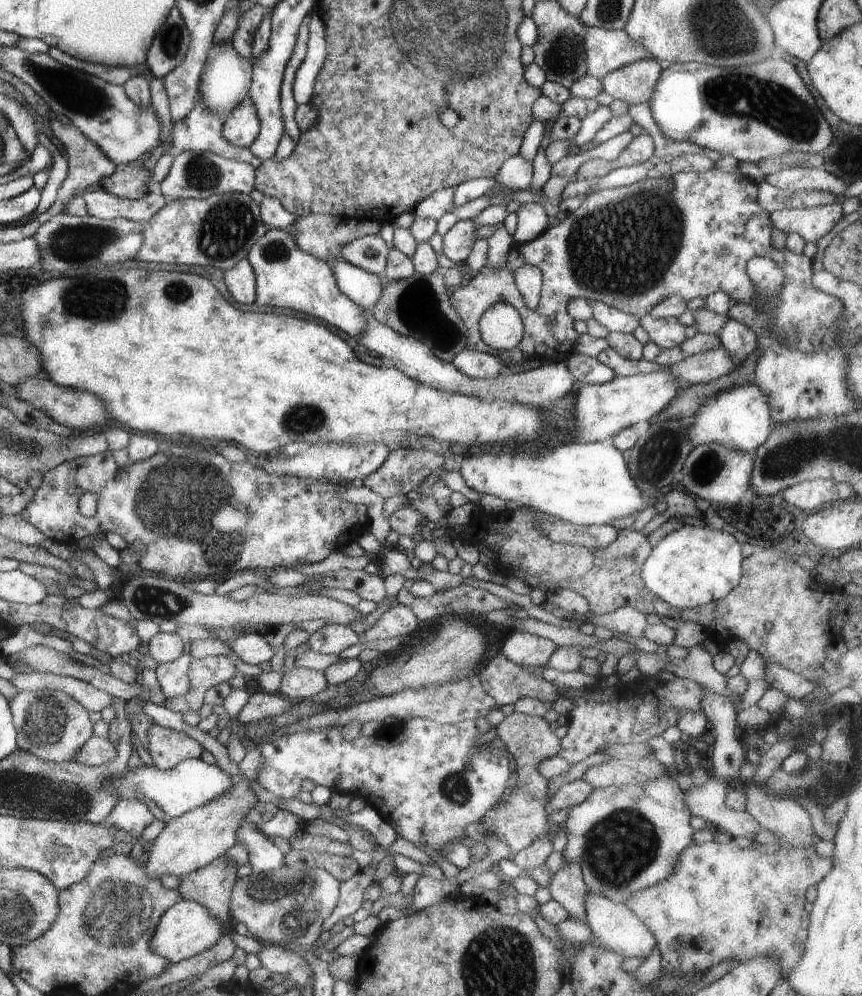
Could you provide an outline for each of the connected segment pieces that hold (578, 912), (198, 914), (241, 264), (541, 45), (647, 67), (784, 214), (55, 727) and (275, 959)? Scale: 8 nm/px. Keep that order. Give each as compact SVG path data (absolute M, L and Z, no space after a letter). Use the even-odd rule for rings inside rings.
M564 862L555 872L548 886L551 899L565 908L570 920L585 923L585 894L588 888L583 882L581 868L577 862Z
M187 899L179 900L159 917L156 928L151 934L151 940L149 940L149 950L153 954L165 958L170 964L177 964L177 962L195 956L195 954L213 946L223 935L221 930L223 930L221 922L217 918L213 918L209 914L209 910L202 904Z
M241 259L235 266L225 270L226 289L233 296L233 300L241 304L253 304L255 302L255 278L249 261Z
M537 1L534 3L530 17L537 28L537 38L532 49L534 62L543 71L547 82L571 88L575 80L585 76L585 52L583 52L583 24L577 16L567 14L556 1Z
M635 60L600 78L603 92L628 105L648 103L661 69L655 60Z
M835 196L834 201L827 206L779 208L775 212L768 213L772 228L786 235L798 234L806 242L816 242L842 217L842 202L845 198Z
M18 691L9 702L14 726L17 728L18 748L44 761L71 761L75 750L92 735L92 724L87 717L87 711L71 696L61 691Z
M263 943L256 955L260 966L269 970L276 978L283 973L289 973L295 966L308 965L301 956L273 943Z

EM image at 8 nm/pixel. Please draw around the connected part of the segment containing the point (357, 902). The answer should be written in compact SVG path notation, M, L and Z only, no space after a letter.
M375 865L365 866L347 880L339 883L335 908L323 920L320 932L330 930L337 920L342 920L345 916L351 916L361 906L363 901L362 894L366 887L372 883L374 873Z

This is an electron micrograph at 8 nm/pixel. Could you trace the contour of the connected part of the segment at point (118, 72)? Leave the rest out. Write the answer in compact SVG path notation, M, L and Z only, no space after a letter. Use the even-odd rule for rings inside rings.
M49 48L46 52L53 60L60 62L69 69L80 70L81 73L96 76L99 80L104 80L107 84L123 86L129 78L135 75L150 76L147 65L139 66L105 66L71 58L68 54L63 54L61 50Z

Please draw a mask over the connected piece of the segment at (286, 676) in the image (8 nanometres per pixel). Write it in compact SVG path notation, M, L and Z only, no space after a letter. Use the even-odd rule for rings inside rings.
M295 667L283 672L279 689L276 692L287 699L297 702L309 699L327 685L323 671Z

